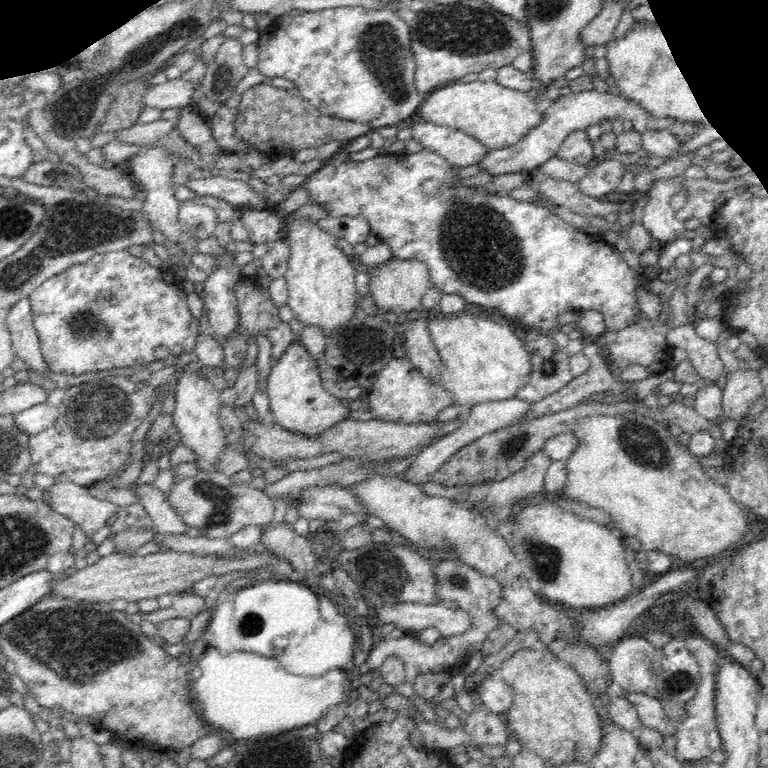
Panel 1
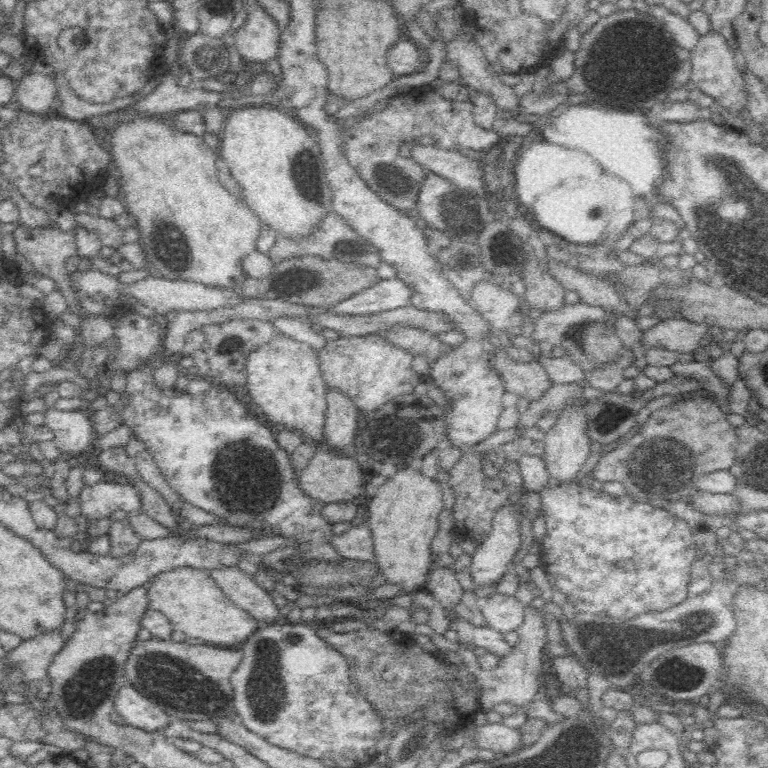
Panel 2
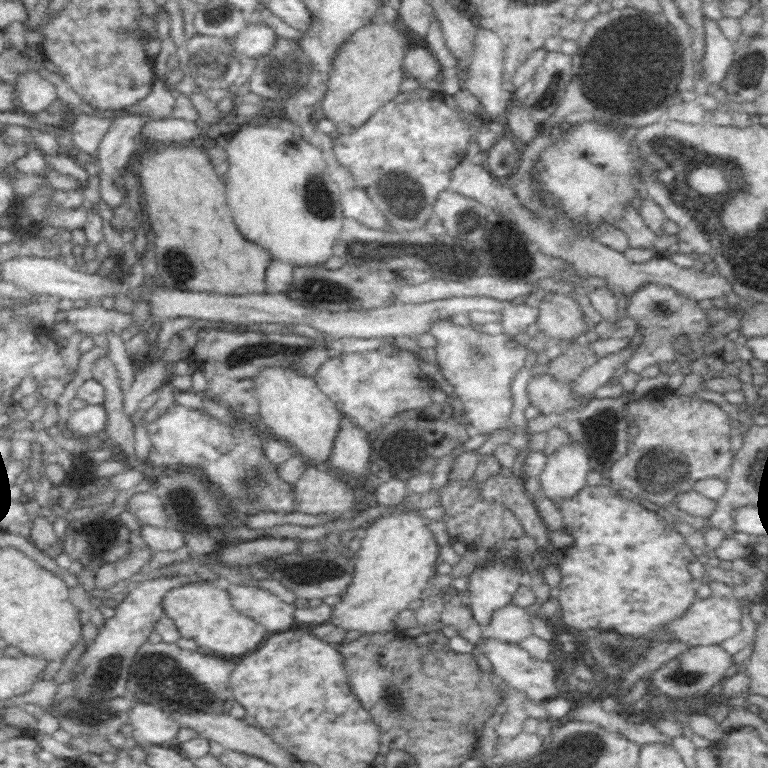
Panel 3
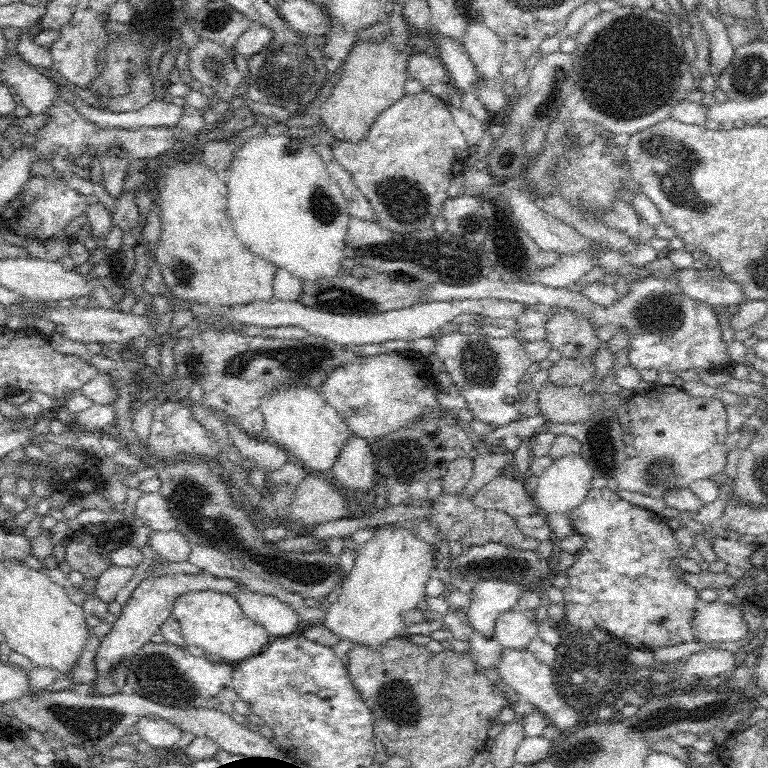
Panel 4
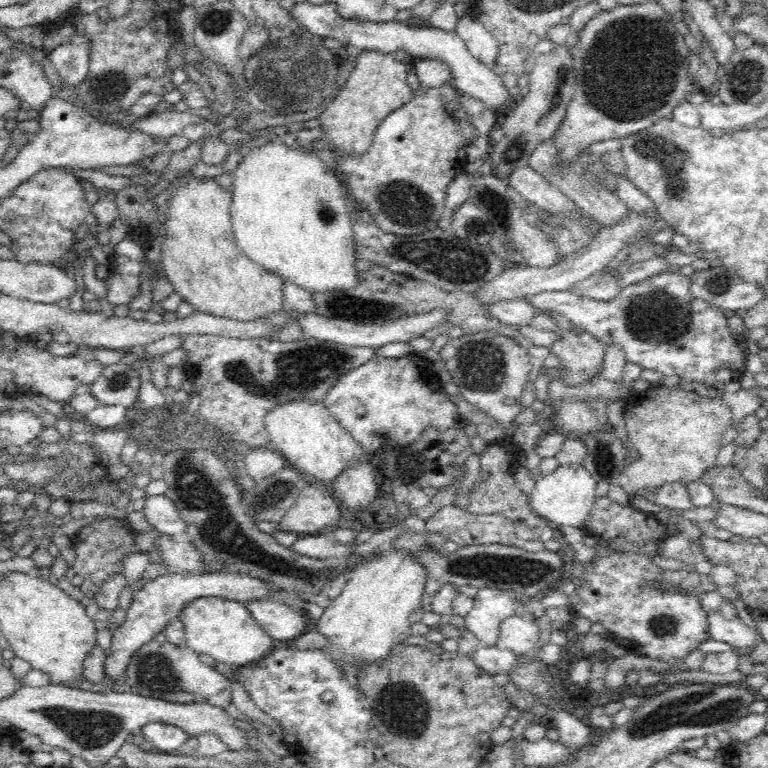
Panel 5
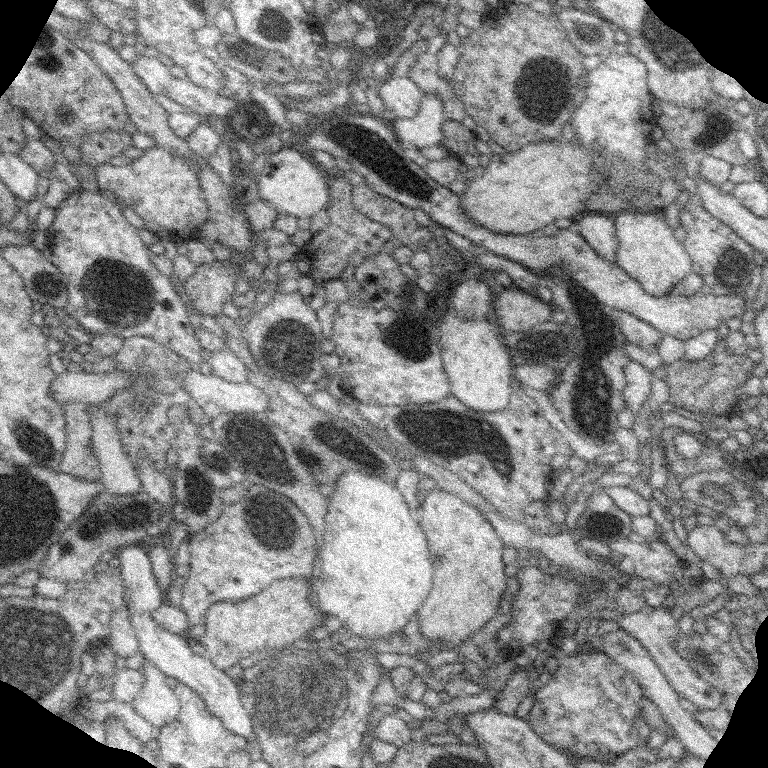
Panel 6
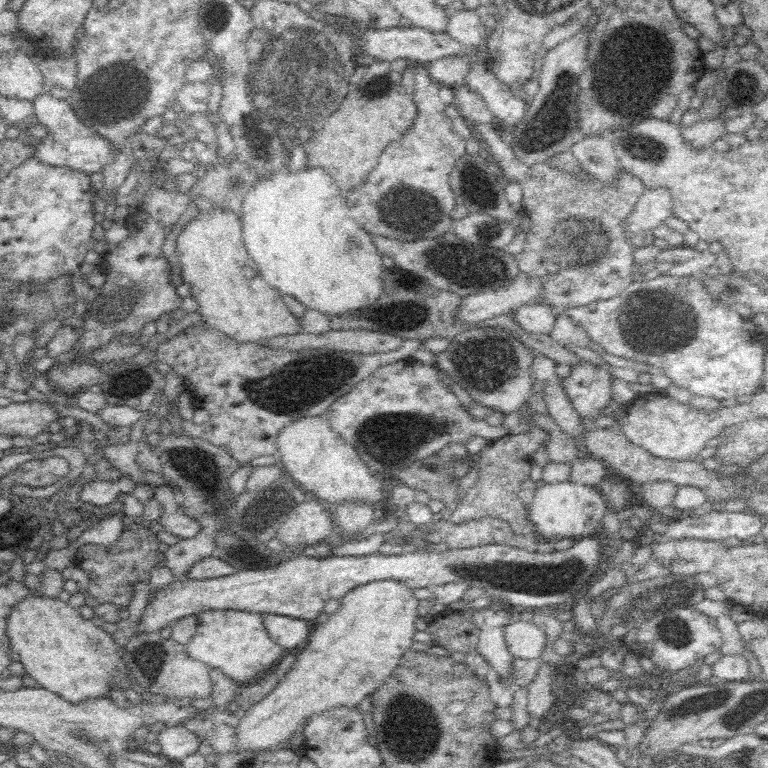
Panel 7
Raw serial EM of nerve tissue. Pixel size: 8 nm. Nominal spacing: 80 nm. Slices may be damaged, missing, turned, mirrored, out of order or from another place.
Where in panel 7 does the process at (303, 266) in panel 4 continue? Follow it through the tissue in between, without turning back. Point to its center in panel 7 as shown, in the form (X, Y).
(296, 226)

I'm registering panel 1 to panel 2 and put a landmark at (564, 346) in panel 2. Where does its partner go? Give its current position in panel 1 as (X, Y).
(231, 485)

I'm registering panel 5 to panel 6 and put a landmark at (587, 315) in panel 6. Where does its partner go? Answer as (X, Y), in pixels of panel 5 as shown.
(249, 551)

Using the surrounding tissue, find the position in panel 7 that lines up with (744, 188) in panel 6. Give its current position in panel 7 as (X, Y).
(184, 742)

